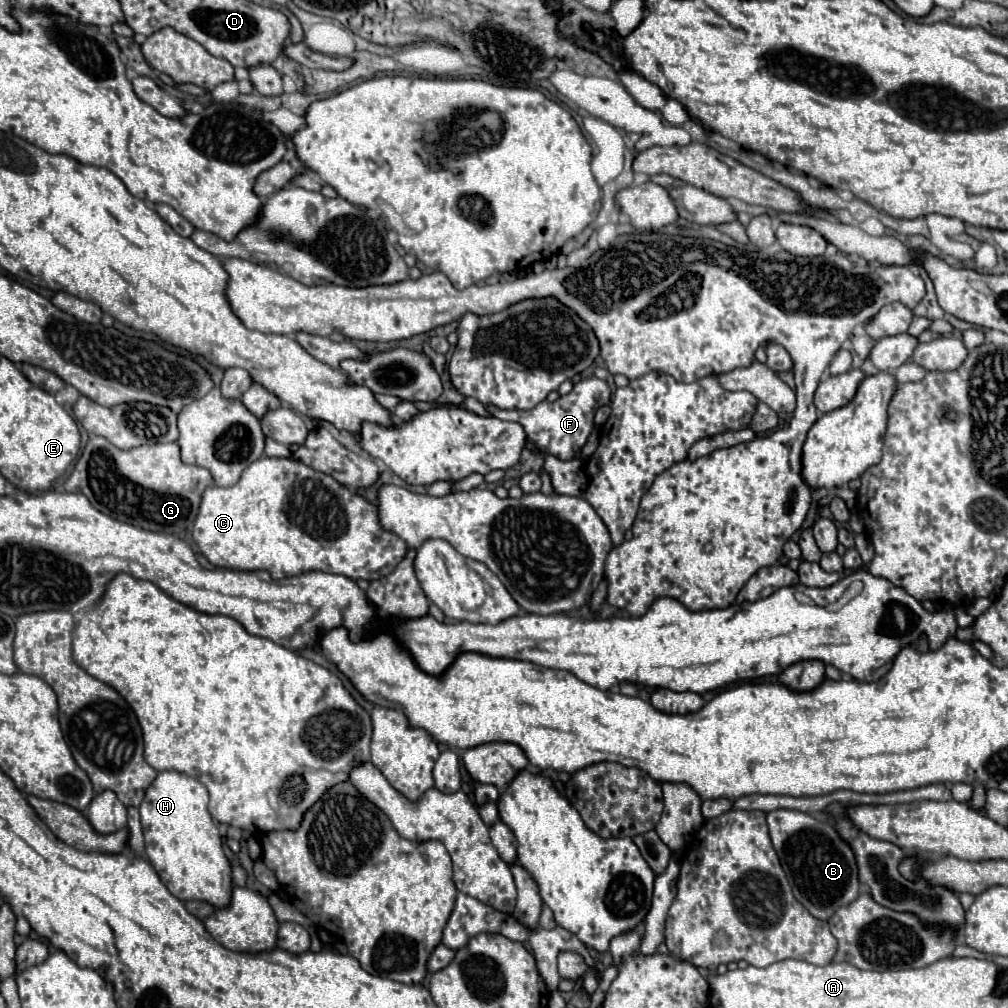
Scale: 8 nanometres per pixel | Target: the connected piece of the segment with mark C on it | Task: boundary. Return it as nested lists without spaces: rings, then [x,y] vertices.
[[[260,457],[248,465],[240,481],[232,487],[210,485],[200,501],[200,511],[194,521],[192,537],[202,555],[216,567],[232,571],[264,569],[272,579],[302,575],[306,571],[324,571],[346,575],[350,579],[380,579],[396,569],[404,559],[408,545],[394,533],[380,527],[376,507],[364,497],[352,493],[326,473],[314,471],[296,459]]]

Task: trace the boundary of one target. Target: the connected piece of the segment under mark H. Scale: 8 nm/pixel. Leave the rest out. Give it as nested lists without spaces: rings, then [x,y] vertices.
[[[162,771],[140,803],[146,855],[162,883],[180,901],[200,899],[214,907],[226,907],[232,895],[232,869],[222,849],[222,837],[208,813],[208,789],[194,777],[178,771]]]

